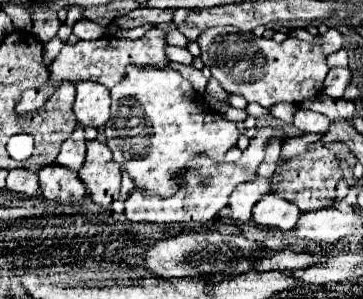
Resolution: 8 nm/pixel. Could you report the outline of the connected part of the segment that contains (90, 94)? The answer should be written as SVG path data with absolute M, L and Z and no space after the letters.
M82 80L76 84L74 114L84 126L104 126L110 116L110 92L102 84Z

